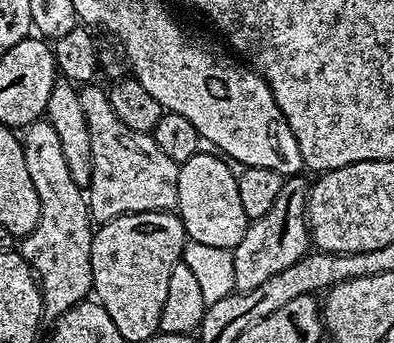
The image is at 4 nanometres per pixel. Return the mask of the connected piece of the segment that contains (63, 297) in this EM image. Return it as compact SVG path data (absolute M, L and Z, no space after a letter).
M47 119L33 121L23 130L22 140L26 167L30 171L34 191L38 191L40 218L34 231L27 233L19 242L18 252L26 259L26 263L32 268L32 272L36 274L40 282L40 294L45 312L52 313L53 318L58 318L92 293L90 247L94 222L92 214L88 211L85 190L78 183L74 183L74 179L70 179L70 167L66 167L66 155L62 155L62 144L59 143L58 134L51 123Z

